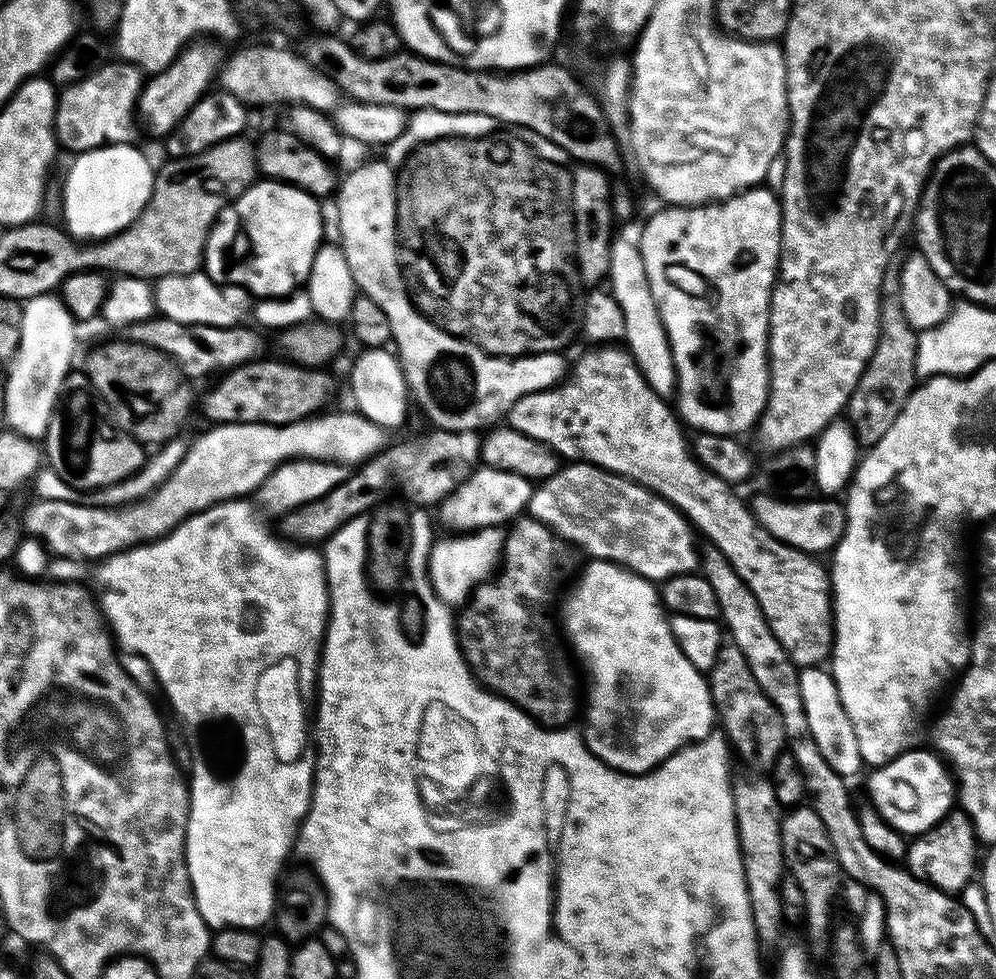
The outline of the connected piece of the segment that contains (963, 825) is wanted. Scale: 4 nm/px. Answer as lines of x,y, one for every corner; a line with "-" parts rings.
956,810
944,817
940,823
935,824
930,831
917,835
915,839
907,845
906,863
907,871
917,876
920,880
926,881
928,884
940,888
949,894
960,894
960,891
967,886
972,880
972,875
978,872
978,856
976,860
976,847
978,841
976,838
976,829
973,828
971,820
964,815
963,811

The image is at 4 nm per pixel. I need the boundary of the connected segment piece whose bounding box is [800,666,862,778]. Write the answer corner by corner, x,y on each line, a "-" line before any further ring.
820,666
801,667
800,689
802,706
806,706
806,722
810,722
810,734
814,734
818,750
822,750
822,758
830,762
830,766
837,774
851,778
859,768
862,768
862,757
858,750
858,738
854,734
854,726
842,706
831,671

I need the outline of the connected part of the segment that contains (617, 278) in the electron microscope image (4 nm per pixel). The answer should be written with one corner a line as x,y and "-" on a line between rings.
615,237
611,241
611,264
608,275
610,292
625,316
624,342
632,353
632,359
639,366
645,380
656,393
668,396
675,389
675,365
671,348
665,334
655,303
646,282
643,260
639,247
624,238

